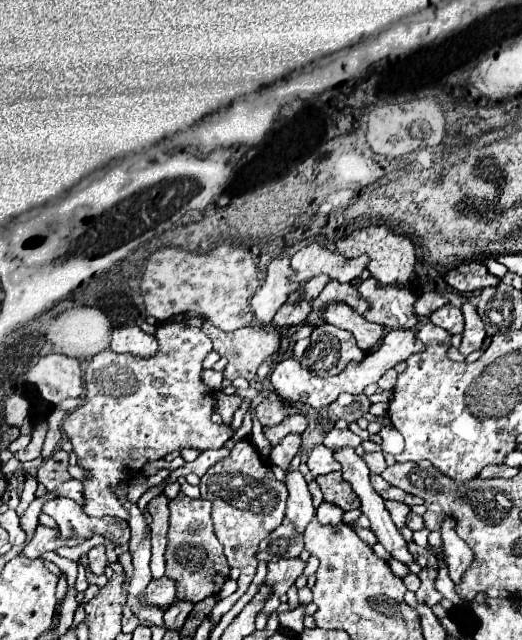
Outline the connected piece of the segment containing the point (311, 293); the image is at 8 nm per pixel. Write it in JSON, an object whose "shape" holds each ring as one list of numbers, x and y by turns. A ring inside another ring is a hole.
{"shape":[[321,274,321,276,315,276,315,278,311,278,303,288,299,288,297,292,293,292,293,294,289,296,289,300,295,302,299,296,303,296,303,298,307,298,307,300,311,302,311,300,315,300,315,298,321,294,321,290,325,288,325,284,327,284,329,280,331,280,331,278,329,278,329,276,323,276,323,274]]}

